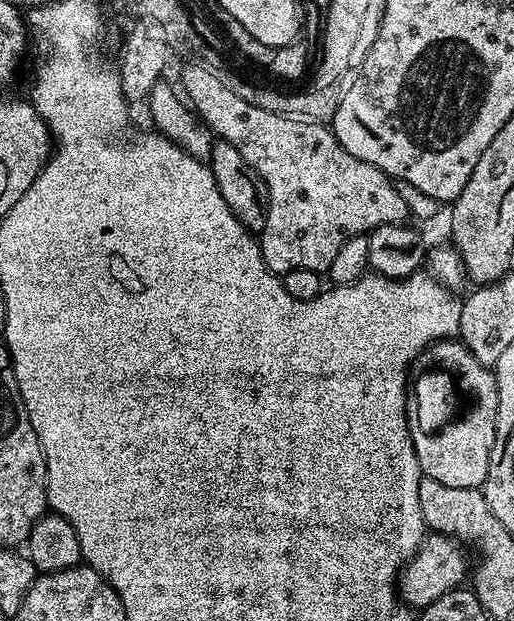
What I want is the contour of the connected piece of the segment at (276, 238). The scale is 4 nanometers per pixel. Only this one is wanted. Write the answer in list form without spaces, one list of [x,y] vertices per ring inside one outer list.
[[[189,65],[181,73],[184,96],[201,121],[220,140],[231,143],[255,171],[267,183],[269,210],[267,223],[261,228],[259,244],[261,254],[272,273],[282,275],[296,268],[324,274],[331,267],[331,259],[339,255],[339,247],[352,237],[368,235],[380,225],[399,225],[410,216],[407,203],[403,201],[393,182],[379,167],[355,159],[351,151],[344,149],[328,124],[313,119],[290,119],[252,106],[241,99],[220,77],[217,78],[205,65]]]

